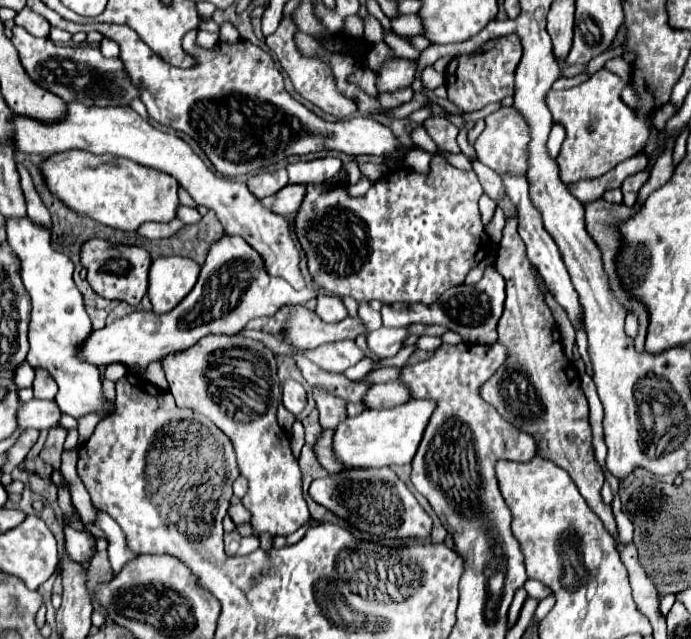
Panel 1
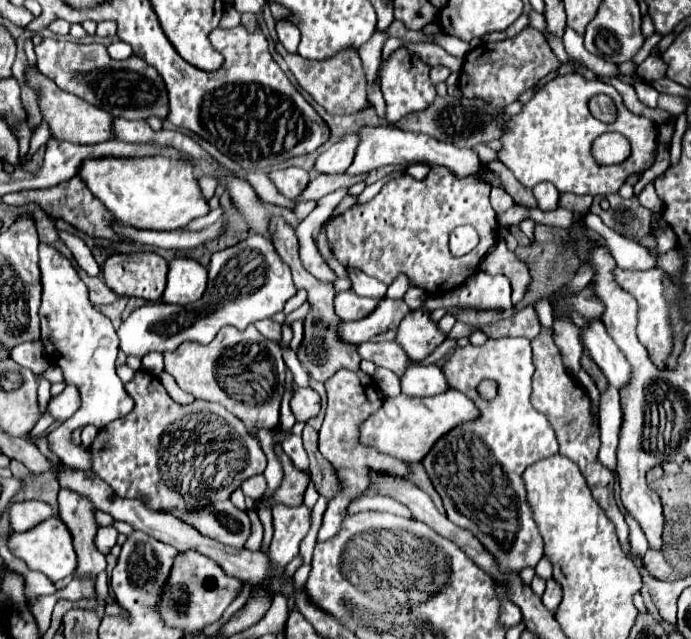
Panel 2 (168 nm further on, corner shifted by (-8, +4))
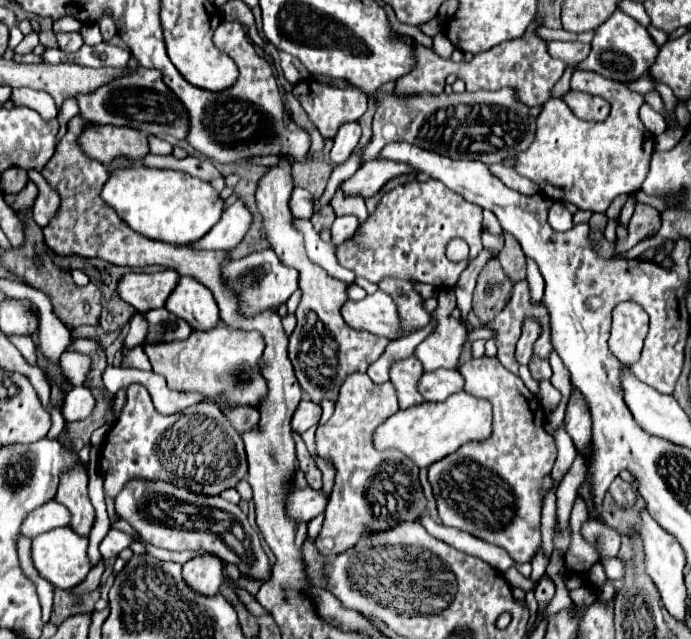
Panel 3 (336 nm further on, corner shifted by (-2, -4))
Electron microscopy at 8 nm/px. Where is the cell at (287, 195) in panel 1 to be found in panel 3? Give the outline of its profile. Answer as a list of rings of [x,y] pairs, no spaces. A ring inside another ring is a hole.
[[[377,159],[373,163],[365,163],[351,179],[343,181],[343,191],[347,195],[359,195],[367,199],[373,197],[387,181],[399,175],[415,175],[415,171],[407,163]]]

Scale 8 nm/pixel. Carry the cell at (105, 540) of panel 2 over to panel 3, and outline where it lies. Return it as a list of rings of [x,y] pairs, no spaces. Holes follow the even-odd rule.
[[[111,529],[107,533],[107,537],[101,541],[99,545],[99,551],[101,551],[101,557],[103,559],[111,559],[111,557],[117,557],[123,549],[127,549],[131,543],[135,541],[141,541],[139,537],[135,535],[129,535],[129,533],[123,533],[119,529]]]

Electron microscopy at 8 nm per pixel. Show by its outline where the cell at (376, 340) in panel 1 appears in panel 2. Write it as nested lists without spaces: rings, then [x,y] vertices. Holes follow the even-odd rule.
[[[419,309],[405,315],[395,335],[395,343],[399,343],[401,349],[415,361],[421,361],[433,353],[433,349],[443,343],[443,339],[445,335],[435,323],[429,321],[429,313]]]

